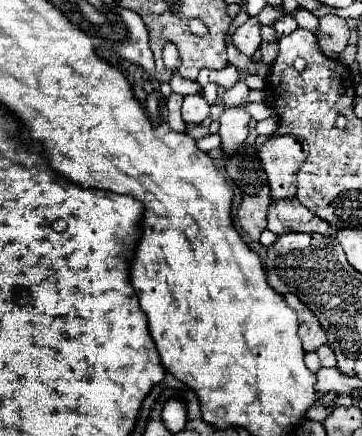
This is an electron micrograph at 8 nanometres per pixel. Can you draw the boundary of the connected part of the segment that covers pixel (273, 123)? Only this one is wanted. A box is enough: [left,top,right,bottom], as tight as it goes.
[256,118,278,136]

